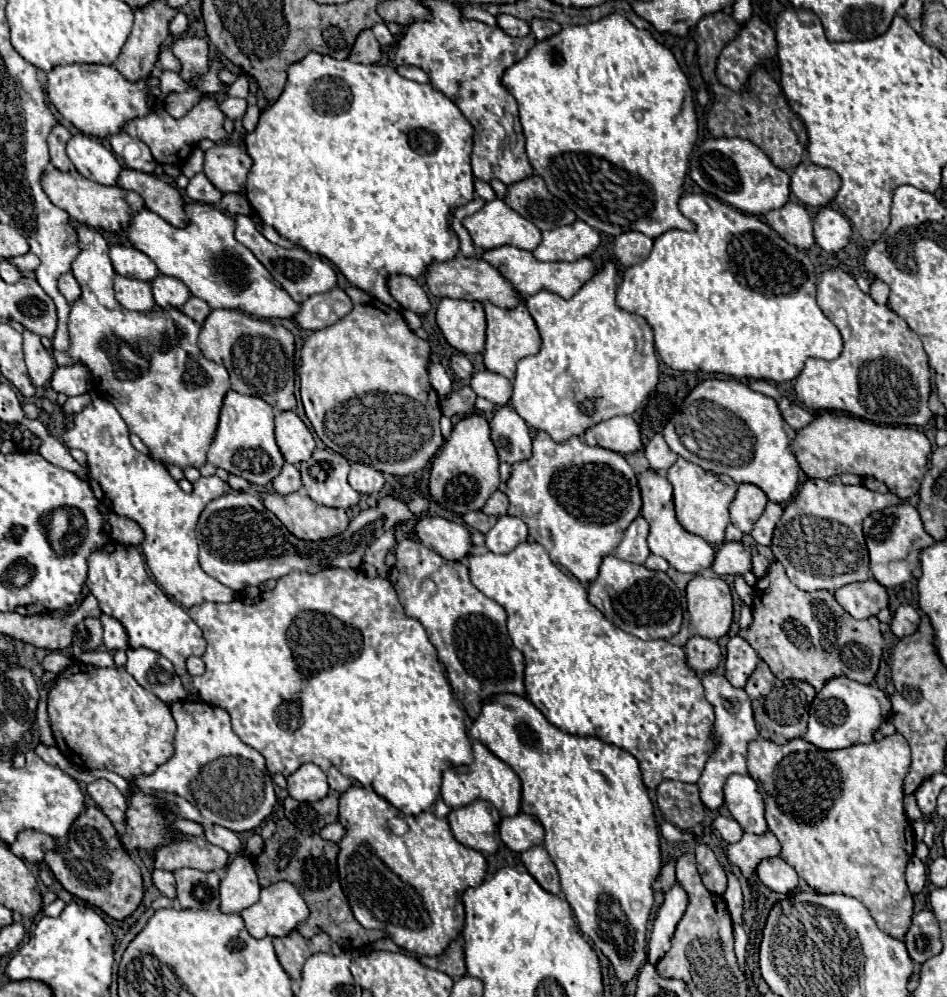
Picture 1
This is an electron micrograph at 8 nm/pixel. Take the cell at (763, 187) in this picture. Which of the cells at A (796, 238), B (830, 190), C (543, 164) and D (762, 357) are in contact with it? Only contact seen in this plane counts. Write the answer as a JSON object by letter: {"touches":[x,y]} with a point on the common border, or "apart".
{"A":{"touches":[776,208]},"B":{"touches":[789,184]},"C":{"touches":[689,159]},"D":{"touches":[732,205]}}

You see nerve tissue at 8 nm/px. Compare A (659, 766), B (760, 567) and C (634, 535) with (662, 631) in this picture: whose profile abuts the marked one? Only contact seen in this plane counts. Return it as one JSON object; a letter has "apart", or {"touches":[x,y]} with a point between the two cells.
{"A":{"touches":[615,624]},"B":"apart","C":{"touches":[628,561]}}

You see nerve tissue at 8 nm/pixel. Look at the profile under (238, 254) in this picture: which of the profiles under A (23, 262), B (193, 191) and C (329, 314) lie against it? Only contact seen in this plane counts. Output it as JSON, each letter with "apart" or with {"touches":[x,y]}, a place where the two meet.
{"A":"apart","B":{"touches":[203,202]},"C":{"touches":[296,311]}}

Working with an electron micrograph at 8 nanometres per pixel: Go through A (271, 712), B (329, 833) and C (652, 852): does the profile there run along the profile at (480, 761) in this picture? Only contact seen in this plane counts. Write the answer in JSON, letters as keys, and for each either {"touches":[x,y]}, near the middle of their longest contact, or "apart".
{"A":{"touches":[456,765]},"B":"apart","C":{"touches":[505,763]}}

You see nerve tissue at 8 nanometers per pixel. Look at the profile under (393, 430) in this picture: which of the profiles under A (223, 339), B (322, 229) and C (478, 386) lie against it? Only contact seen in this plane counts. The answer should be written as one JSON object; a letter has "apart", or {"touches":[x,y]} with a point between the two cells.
{"A":{"touches":[296,365]},"B":{"touches":[375,297]},"C":"apart"}

